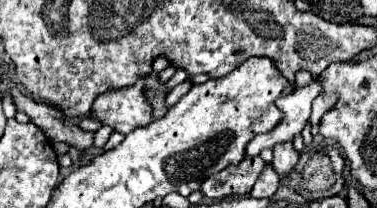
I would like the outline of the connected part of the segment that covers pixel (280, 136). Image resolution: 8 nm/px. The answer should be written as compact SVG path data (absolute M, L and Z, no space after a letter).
M314 76L314 82L306 88L296 88L292 94L284 96L282 100L276 100L276 106L284 112L282 122L274 128L274 132L254 136L250 144L246 146L246 156L258 156L266 148L274 148L274 144L284 144L284 142L294 142L296 136L302 134L304 126L310 120L310 104L320 92L320 78Z

